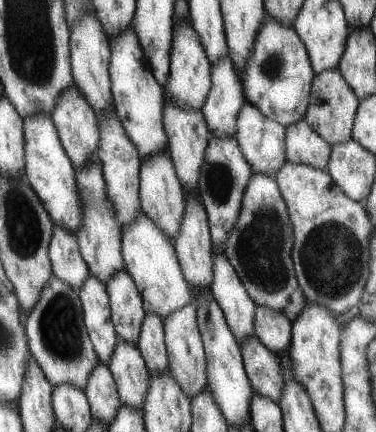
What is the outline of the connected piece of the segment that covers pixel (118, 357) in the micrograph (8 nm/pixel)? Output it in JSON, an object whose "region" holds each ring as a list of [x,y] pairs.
{"region":[[[116,336],[107,368],[114,380],[120,402],[142,411],[149,373],[137,346]]]}

